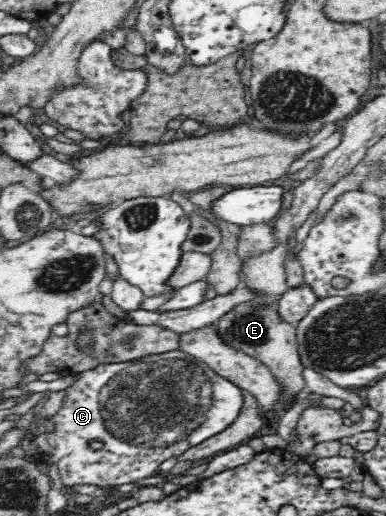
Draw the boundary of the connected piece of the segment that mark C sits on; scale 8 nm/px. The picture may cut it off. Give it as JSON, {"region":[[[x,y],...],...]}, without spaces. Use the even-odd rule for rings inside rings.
{"region":[[[180,349],[172,350],[163,354],[147,355],[144,358],[138,358],[129,362],[122,363],[104,363],[98,362],[93,368],[88,371],[83,371],[73,381],[72,385],[66,387],[63,390],[63,400],[61,401],[58,411],[48,419],[52,423],[52,429],[50,431],[38,430],[38,435],[33,436],[36,442],[36,447],[40,456],[37,461],[42,461],[46,465],[54,465],[58,475],[60,475],[61,485],[98,485],[101,488],[118,487],[124,485],[124,483],[138,483],[142,479],[150,476],[155,476],[160,472],[158,466],[166,459],[170,457],[176,457],[176,455],[182,455],[186,450],[191,447],[197,446],[199,443],[205,442],[206,439],[218,435],[221,431],[224,431],[227,427],[232,425],[232,422],[240,415],[243,406],[243,391],[236,387],[230,380],[224,379],[222,376],[214,373],[201,359],[188,355],[182,352]],[[90,439],[102,439],[105,441],[105,447],[99,451],[93,451],[88,448],[88,441]]]}

